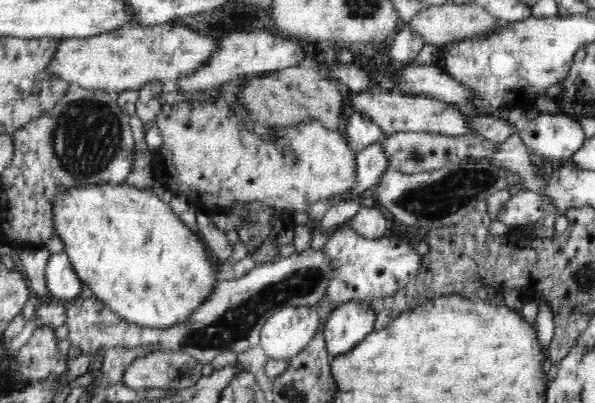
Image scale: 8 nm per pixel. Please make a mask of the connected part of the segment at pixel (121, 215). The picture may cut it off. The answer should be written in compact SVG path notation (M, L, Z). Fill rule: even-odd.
M109 181L66 185L56 188L49 210L53 230L62 240L63 252L68 255L68 262L80 282L124 321L150 328L169 328L184 321L216 284L216 268L206 254L206 244L174 213L169 203L160 200L150 188Z

